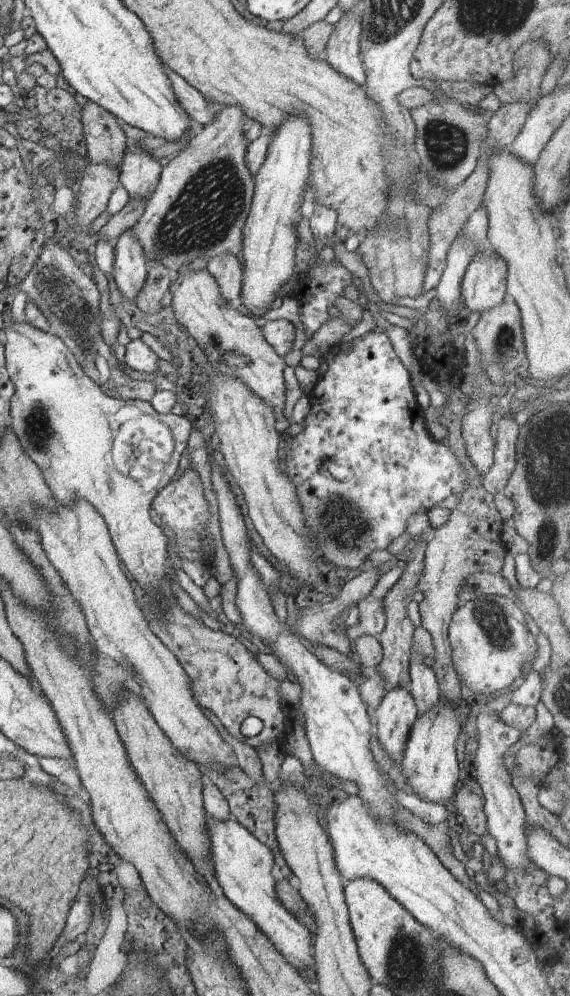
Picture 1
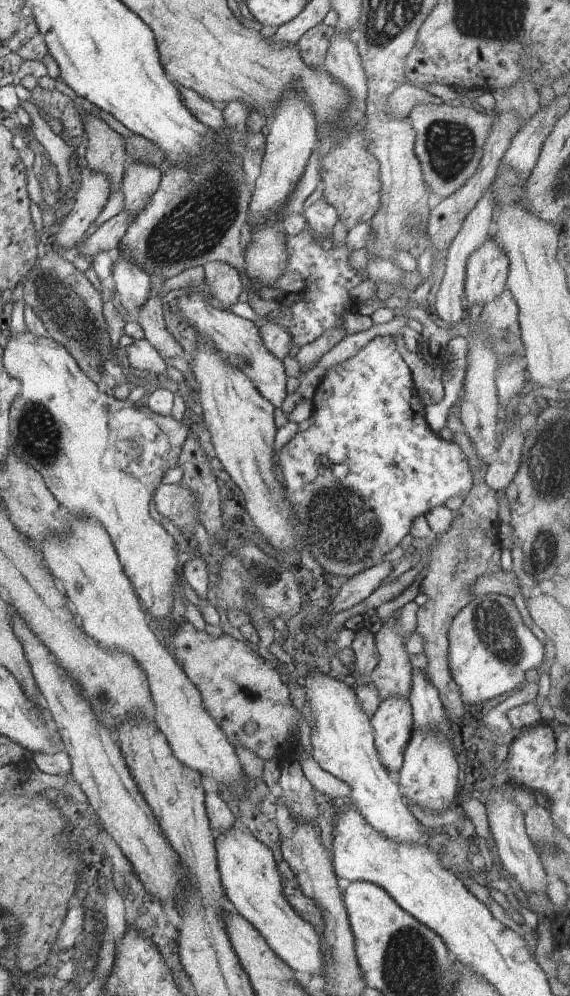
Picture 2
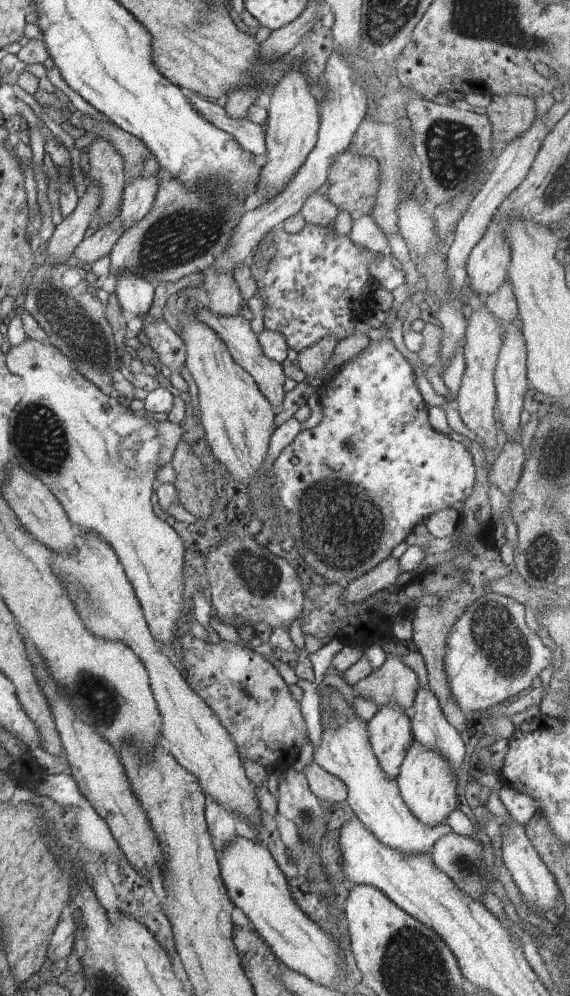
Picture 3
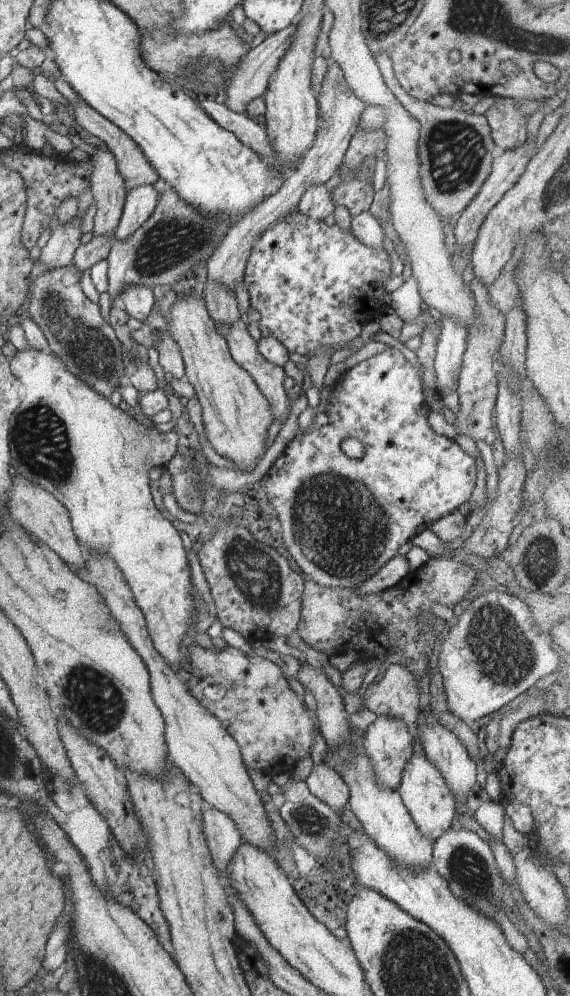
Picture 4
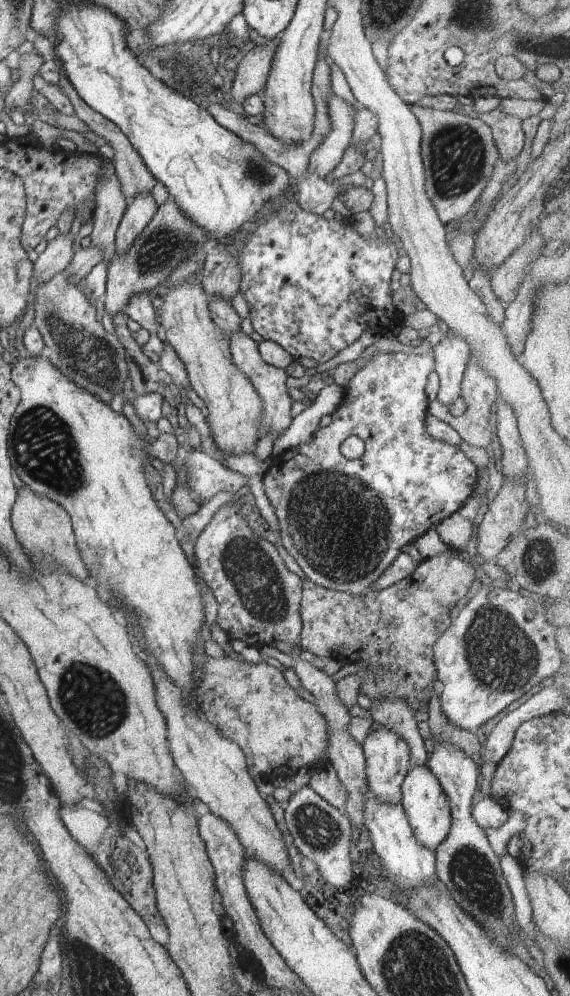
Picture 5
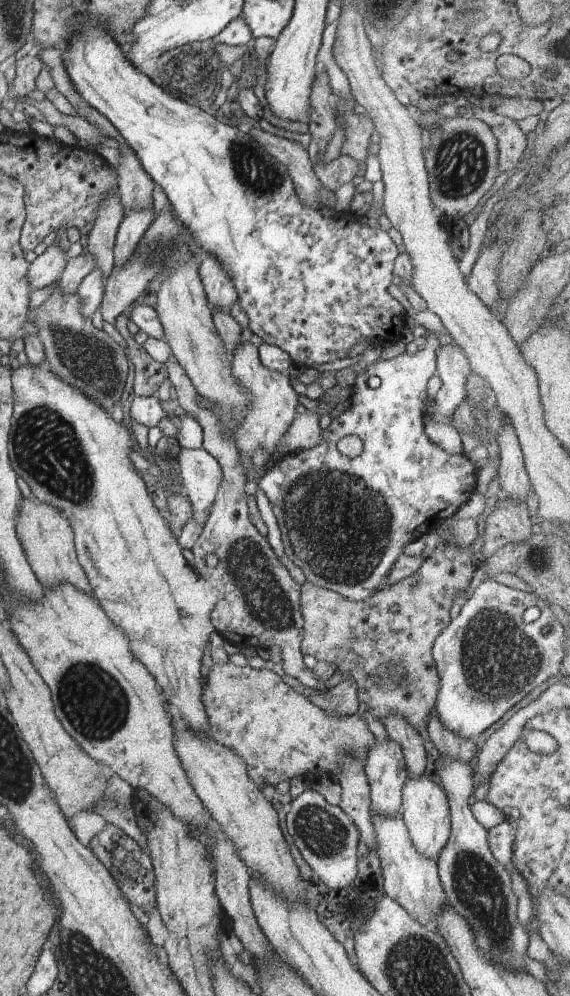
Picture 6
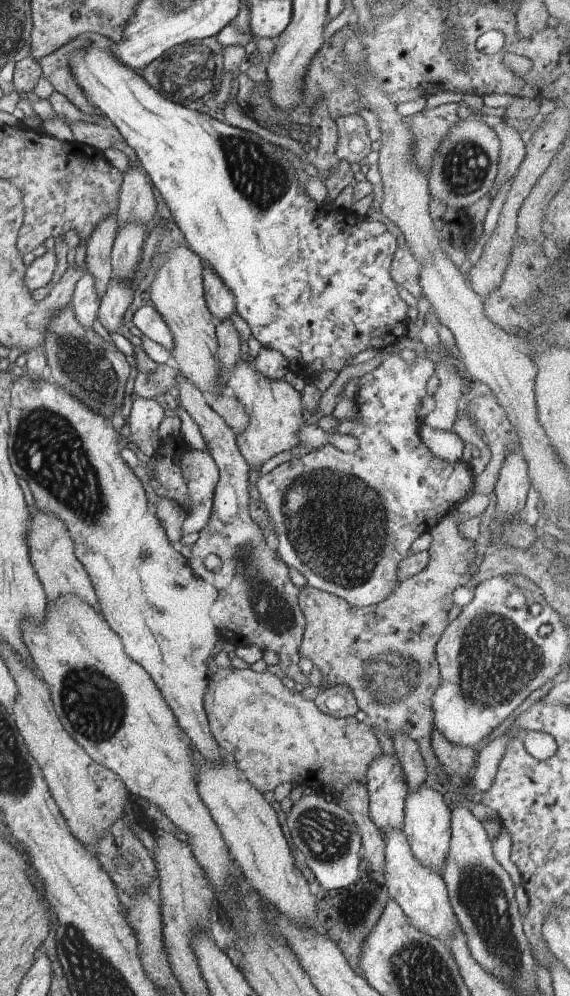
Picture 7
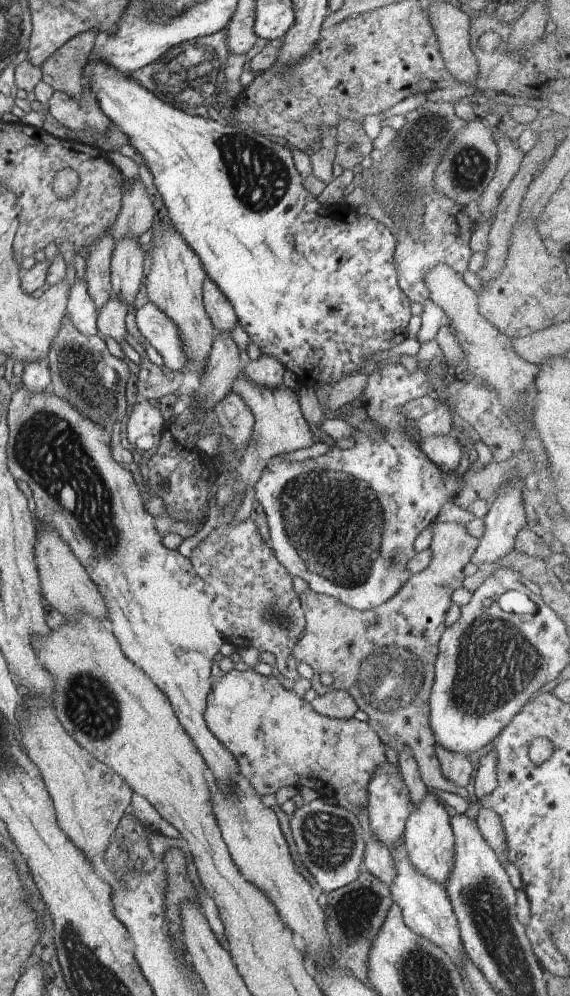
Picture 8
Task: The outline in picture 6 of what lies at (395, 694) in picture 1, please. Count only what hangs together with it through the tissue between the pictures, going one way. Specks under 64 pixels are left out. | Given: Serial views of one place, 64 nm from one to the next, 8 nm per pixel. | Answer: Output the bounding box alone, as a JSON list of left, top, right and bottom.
[365,739,409,816]

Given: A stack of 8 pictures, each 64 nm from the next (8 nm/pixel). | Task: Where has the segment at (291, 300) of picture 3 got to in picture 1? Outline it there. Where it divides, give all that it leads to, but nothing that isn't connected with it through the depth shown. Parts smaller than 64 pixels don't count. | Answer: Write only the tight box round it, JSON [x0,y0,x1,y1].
[290,240,353,338]

